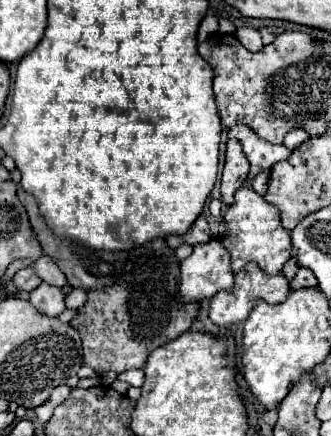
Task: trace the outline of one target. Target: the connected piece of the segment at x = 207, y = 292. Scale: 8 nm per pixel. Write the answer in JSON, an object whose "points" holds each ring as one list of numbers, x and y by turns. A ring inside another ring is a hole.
{"points":[[216,239,206,245,196,245,192,255,180,263,180,295,184,303,200,303,232,287,234,273,230,269,230,255]]}

